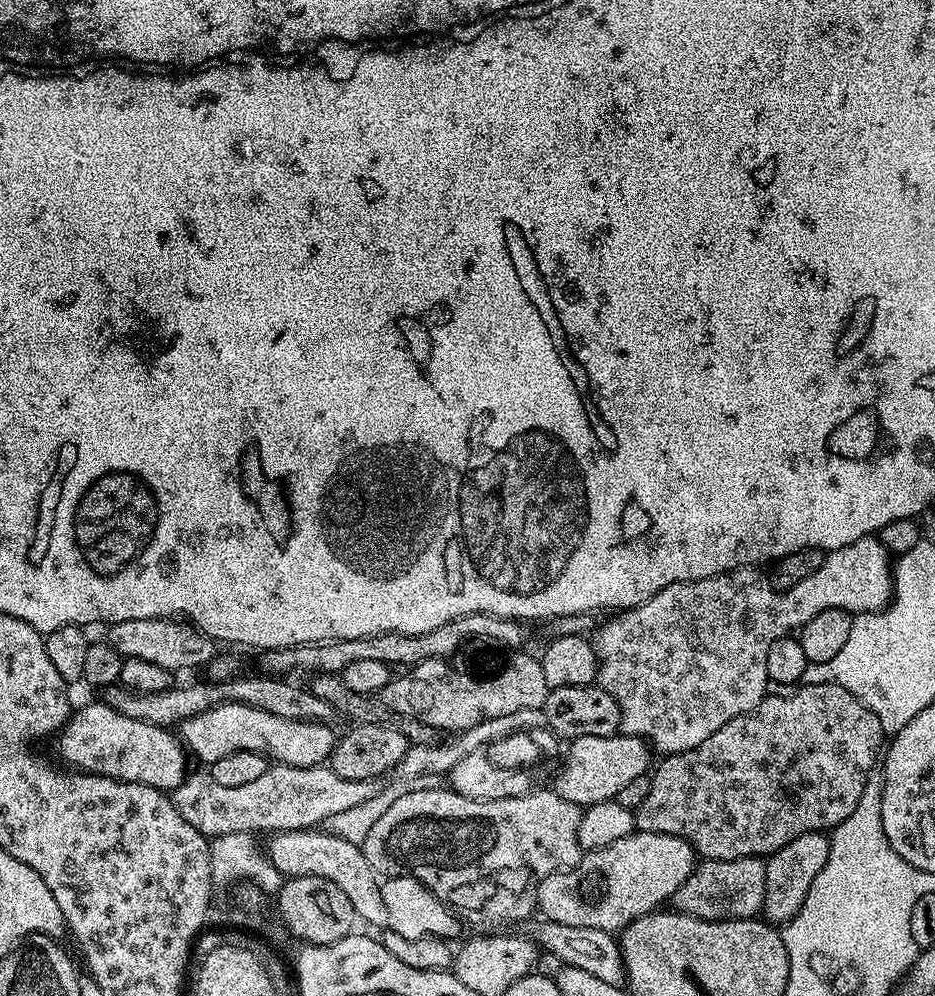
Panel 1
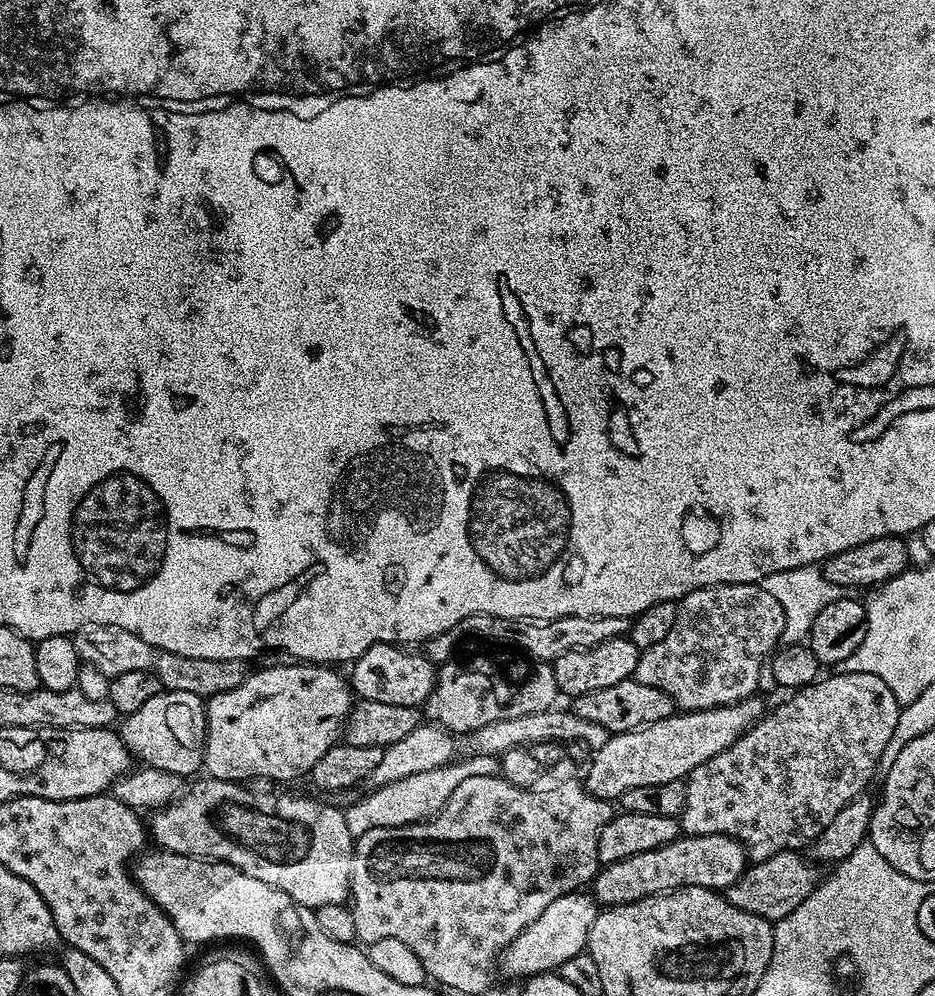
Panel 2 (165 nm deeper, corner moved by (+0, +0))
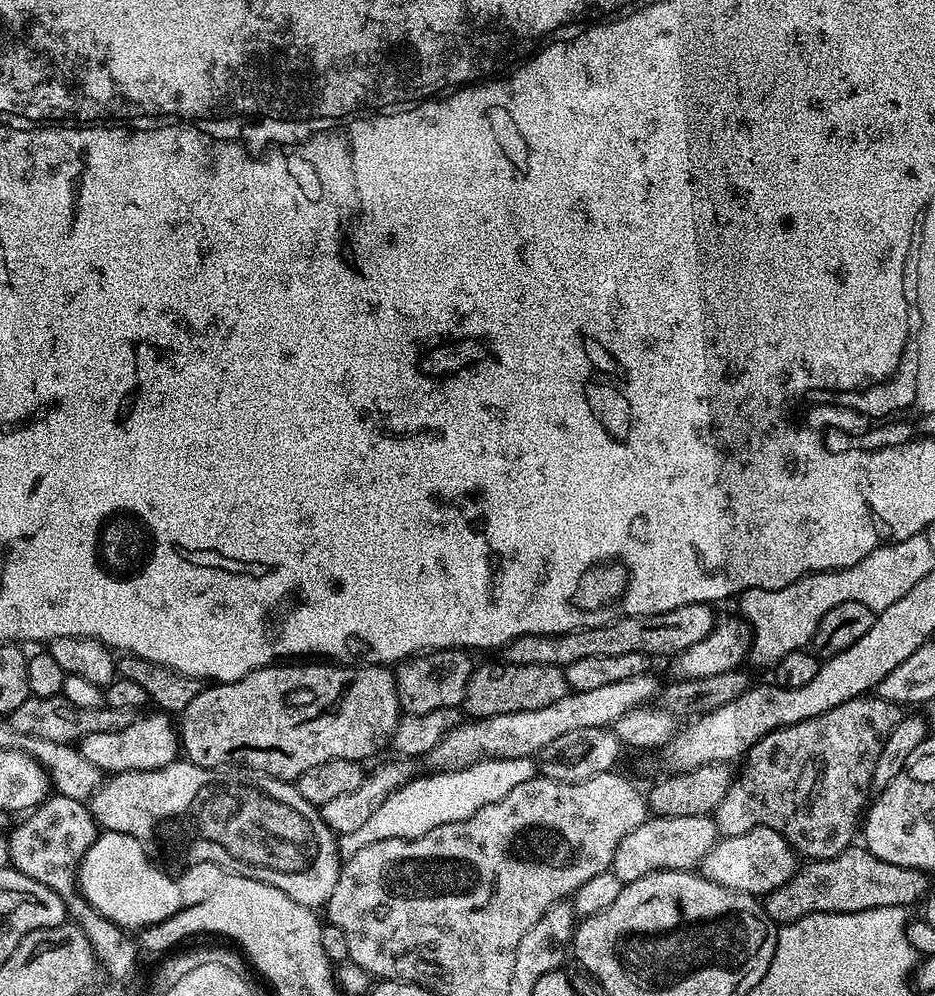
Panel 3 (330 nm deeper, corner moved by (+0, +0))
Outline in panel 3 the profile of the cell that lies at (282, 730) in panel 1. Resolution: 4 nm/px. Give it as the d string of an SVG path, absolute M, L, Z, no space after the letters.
M168 714L156 716L141 715L126 730L110 730L106 734L90 734L79 741L78 747L82 758L94 762L98 770L105 774L117 772L145 772L158 770L167 764L175 764L182 752L177 725Z

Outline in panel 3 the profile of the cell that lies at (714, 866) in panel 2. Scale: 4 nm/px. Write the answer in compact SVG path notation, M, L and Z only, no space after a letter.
M755 828L746 834L717 839L716 845L701 862L698 872L718 886L763 898L778 890L778 886L785 884L797 872L796 860L798 861L797 853L792 851L782 834L769 828Z

